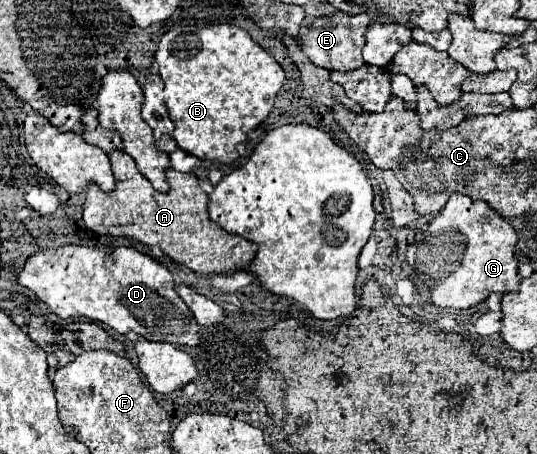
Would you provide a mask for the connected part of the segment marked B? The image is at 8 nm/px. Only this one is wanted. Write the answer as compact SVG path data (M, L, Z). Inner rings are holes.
M216 24L208 28L176 26L162 36L156 50L156 62L160 78L164 82L164 100L168 114L176 126L174 138L178 142L178 148L196 158L222 164L230 164L238 158L236 144L244 142L246 134L272 112L276 94L284 82L282 66L262 46L258 46L246 30L234 24Z

